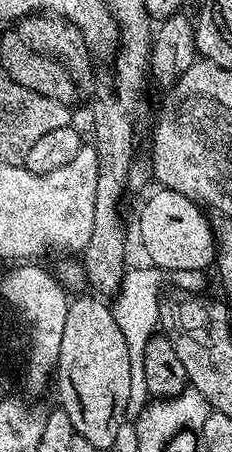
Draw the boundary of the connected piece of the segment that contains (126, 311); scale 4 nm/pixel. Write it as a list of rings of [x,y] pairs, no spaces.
[[[144,264],[139,268],[130,267],[121,281],[121,286],[114,295],[111,309],[117,325],[123,331],[124,340],[127,343],[128,352],[131,359],[131,397],[127,400],[125,409],[125,419],[135,422],[142,414],[149,403],[149,393],[147,392],[147,380],[144,379],[143,356],[146,346],[154,337],[161,317],[161,300],[163,297],[164,271],[158,270],[149,264]]]

